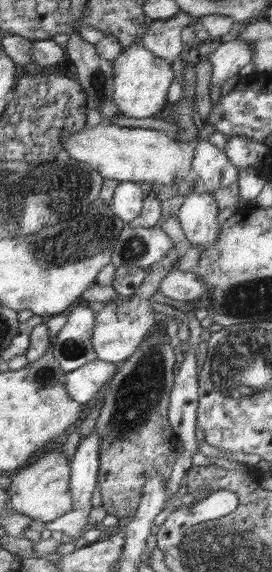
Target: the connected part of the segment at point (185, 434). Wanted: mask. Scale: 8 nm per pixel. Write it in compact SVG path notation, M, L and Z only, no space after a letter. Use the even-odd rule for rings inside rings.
M194 310L188 313L188 329L190 331L190 338L188 339L189 349L184 354L184 360L179 364L178 374L176 380L172 383L172 394L170 394L170 403L168 403L168 422L172 426L172 432L178 436L179 440L183 442L184 452L176 459L174 463L174 470L168 479L167 491L168 493L177 493L179 484L185 478L188 469L192 467L192 456L198 452L198 442L196 439L196 424L197 424L197 408L199 405L199 377L198 377L198 358L196 357L197 343L200 340L200 334L204 330L201 327L200 321L197 319Z

